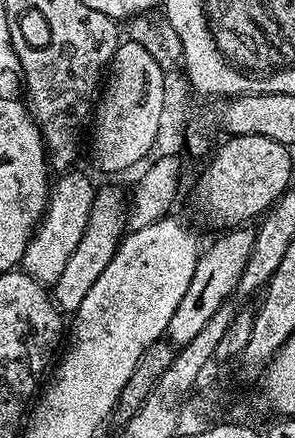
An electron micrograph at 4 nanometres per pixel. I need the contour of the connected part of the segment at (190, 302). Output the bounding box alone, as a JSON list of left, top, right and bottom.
[165,227,255,346]

